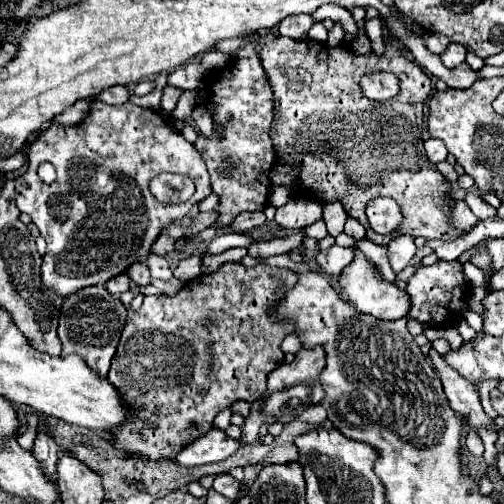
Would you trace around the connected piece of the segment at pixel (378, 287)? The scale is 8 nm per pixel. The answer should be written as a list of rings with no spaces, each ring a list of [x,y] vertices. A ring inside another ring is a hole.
[[[355,252],[355,260],[339,274],[339,284],[345,296],[357,306],[359,312],[371,314],[379,320],[397,320],[405,318],[411,308],[411,296],[407,296],[405,290],[397,288],[393,282],[387,282],[381,278],[377,268],[363,256],[363,252]]]

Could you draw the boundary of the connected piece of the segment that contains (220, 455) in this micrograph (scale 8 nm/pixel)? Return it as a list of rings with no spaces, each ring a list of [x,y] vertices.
[[[213,428],[207,434],[199,436],[199,440],[193,440],[191,444],[187,444],[175,456],[175,462],[187,468],[201,466],[201,464],[213,464],[213,462],[221,462],[227,456],[231,456],[237,448],[239,448],[239,440],[233,440],[225,436],[223,430]]]

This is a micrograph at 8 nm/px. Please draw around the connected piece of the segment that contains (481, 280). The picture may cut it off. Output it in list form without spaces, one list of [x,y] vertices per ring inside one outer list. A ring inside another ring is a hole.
[[[465,262],[463,266],[463,274],[469,286],[485,286],[485,272],[477,266],[473,266],[471,262]]]

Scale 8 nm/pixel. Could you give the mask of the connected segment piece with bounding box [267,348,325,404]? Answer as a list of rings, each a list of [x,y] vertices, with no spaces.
[[[323,348],[313,350],[301,350],[295,354],[295,360],[291,364],[283,364],[269,376],[267,394],[275,390],[285,390],[295,384],[311,386],[309,404],[319,404],[323,400],[323,388],[319,384],[319,372],[325,364],[325,352]]]

